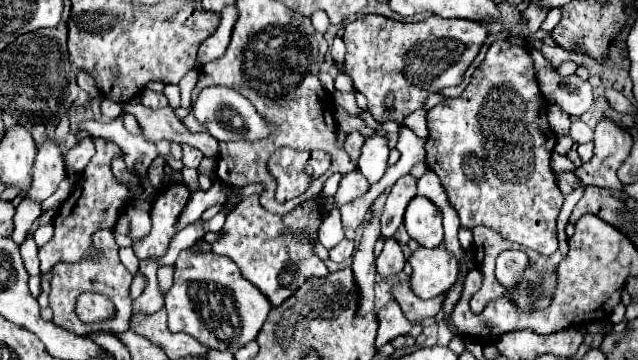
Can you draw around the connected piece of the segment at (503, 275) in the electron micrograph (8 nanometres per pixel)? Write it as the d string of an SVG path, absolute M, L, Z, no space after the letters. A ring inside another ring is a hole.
M507 250L501 252L496 259L496 279L505 286L513 288L527 266L527 254L521 250Z

